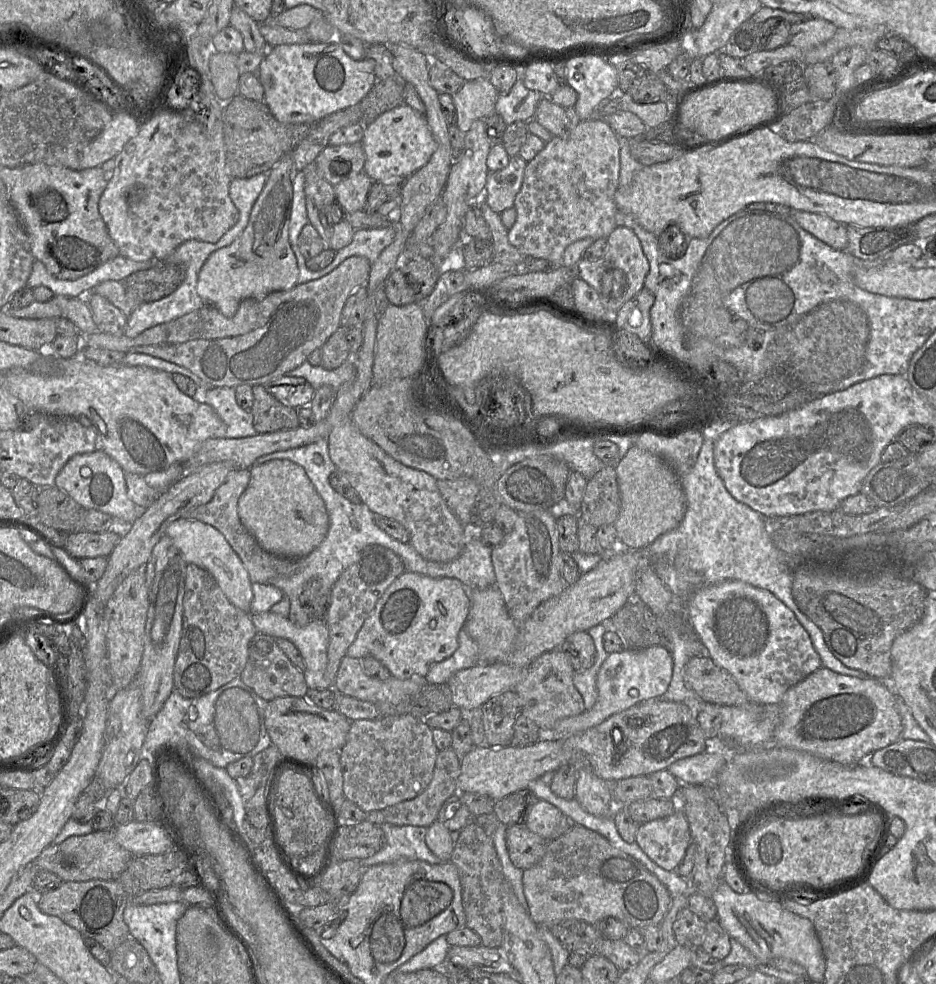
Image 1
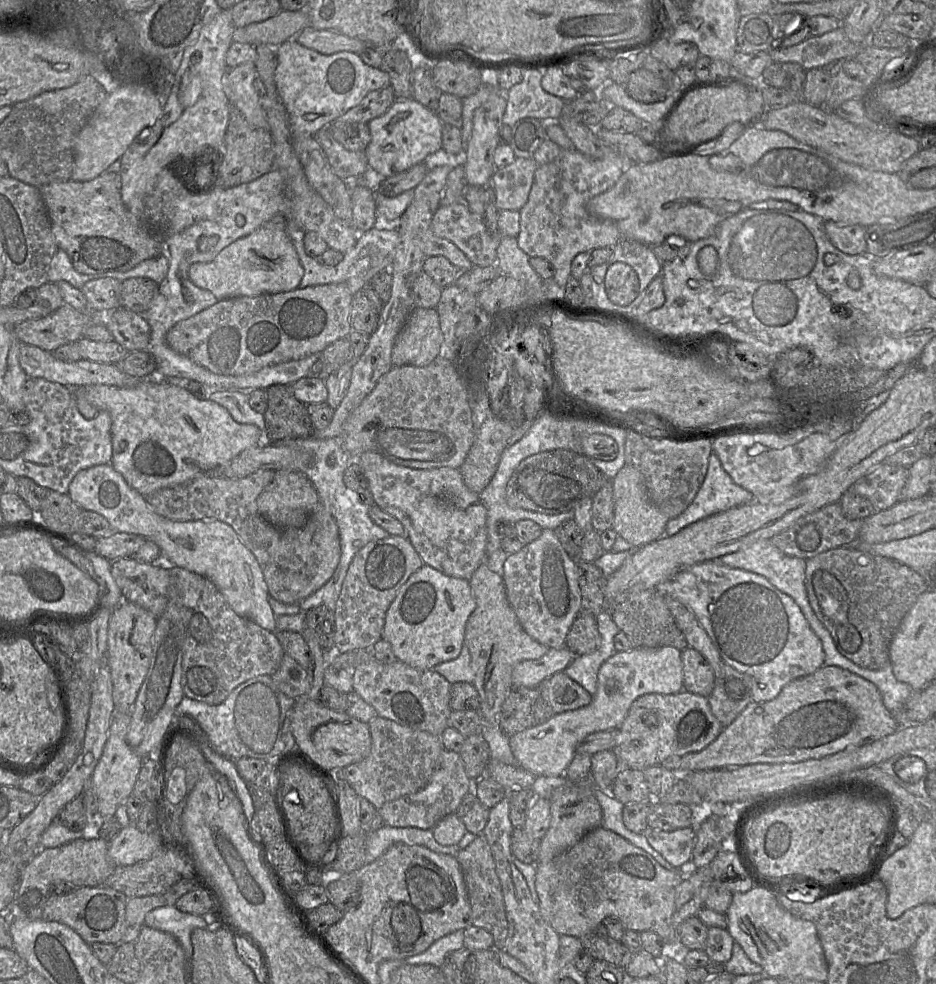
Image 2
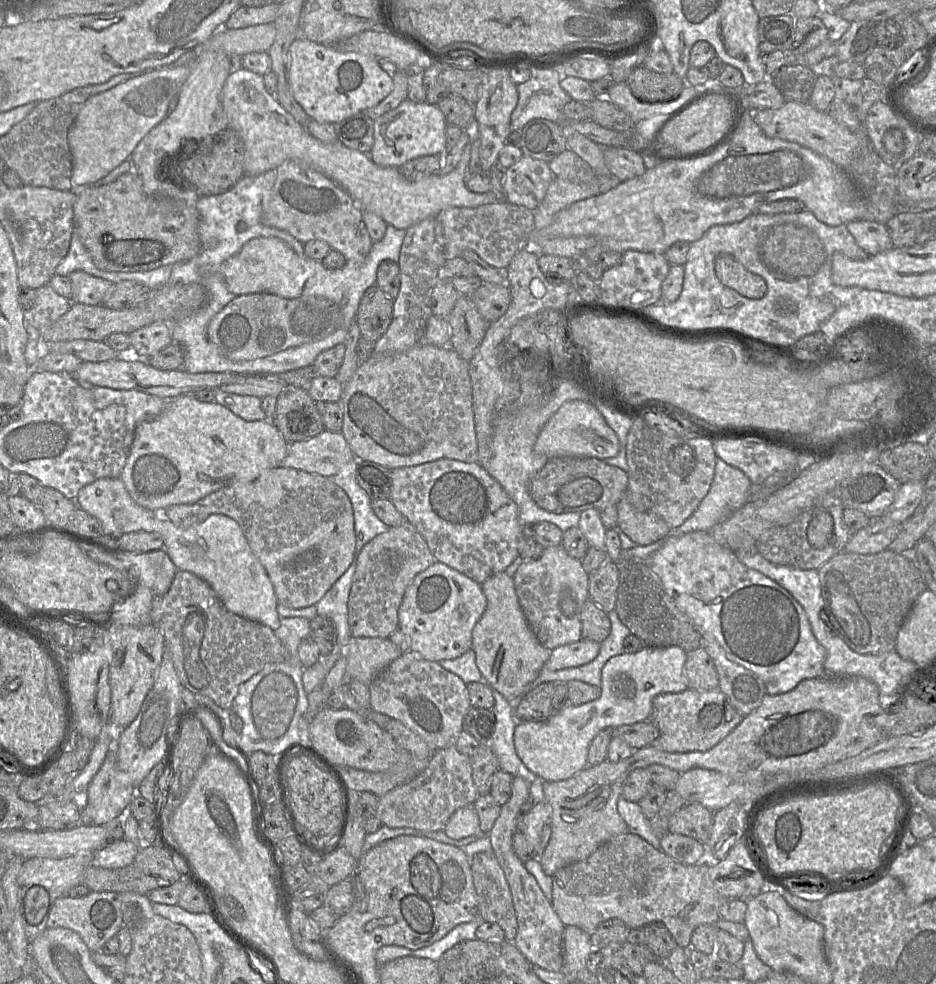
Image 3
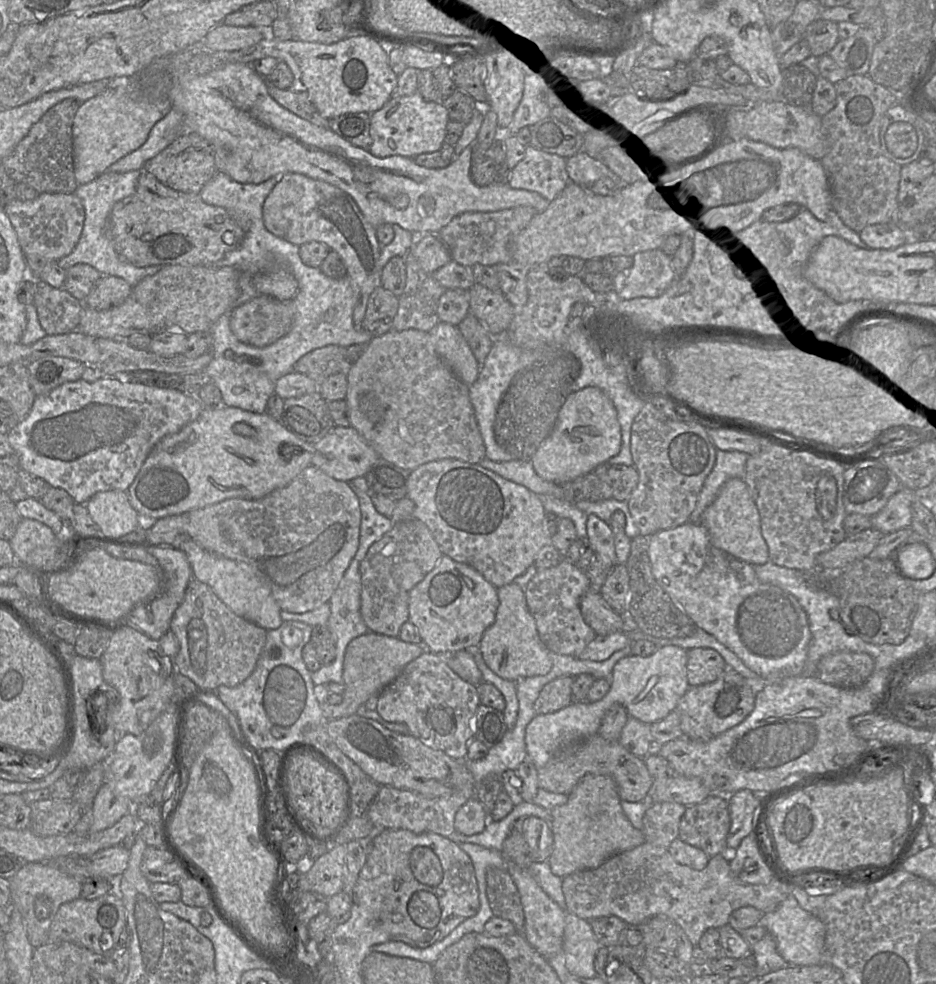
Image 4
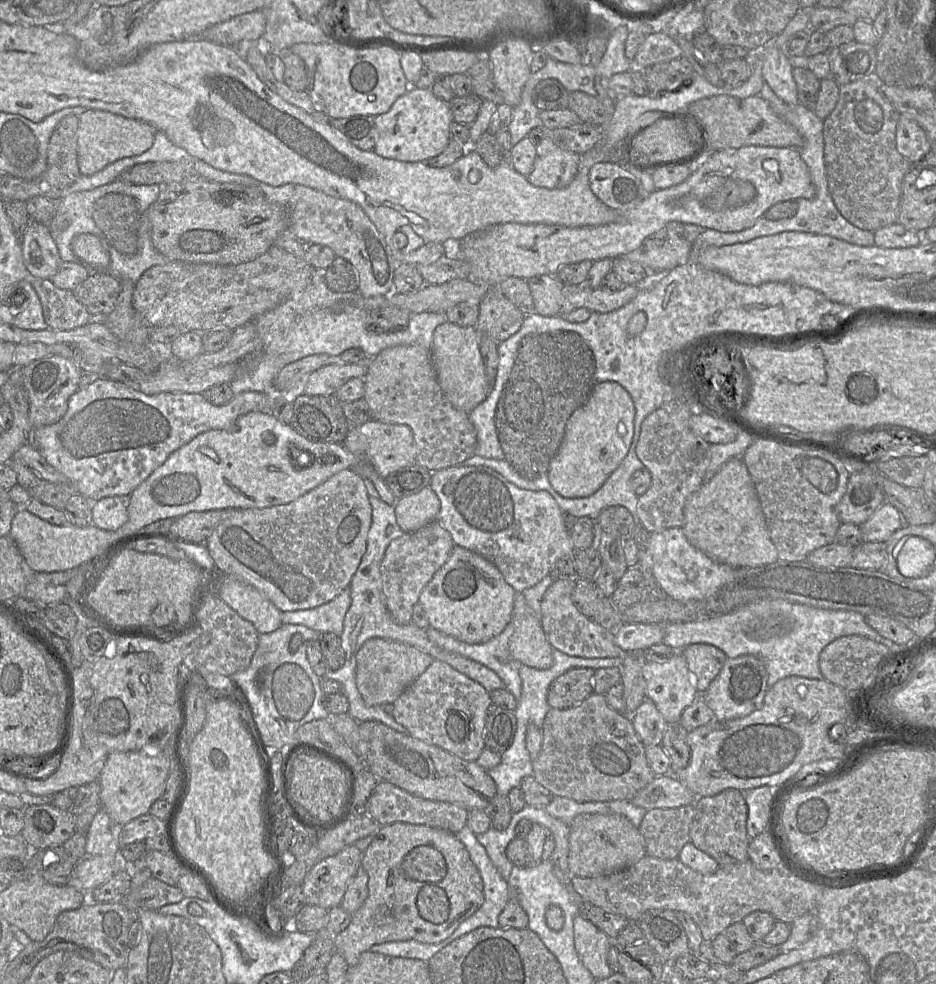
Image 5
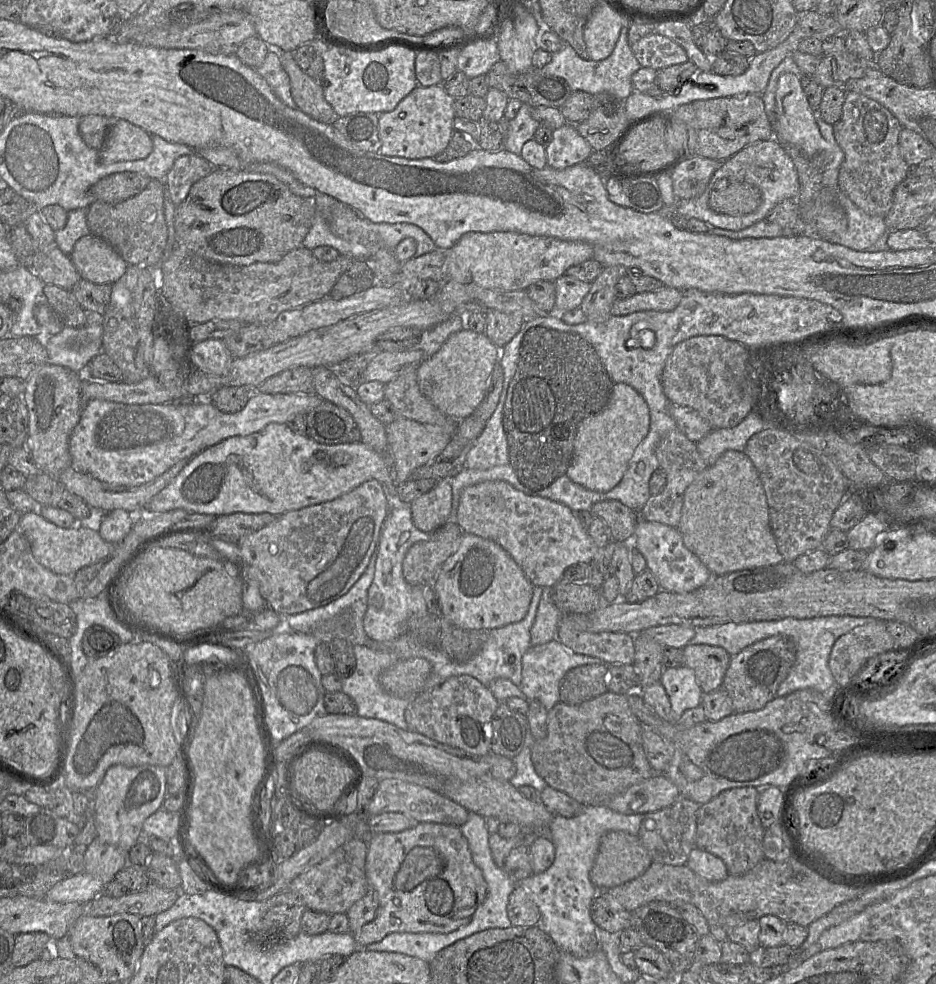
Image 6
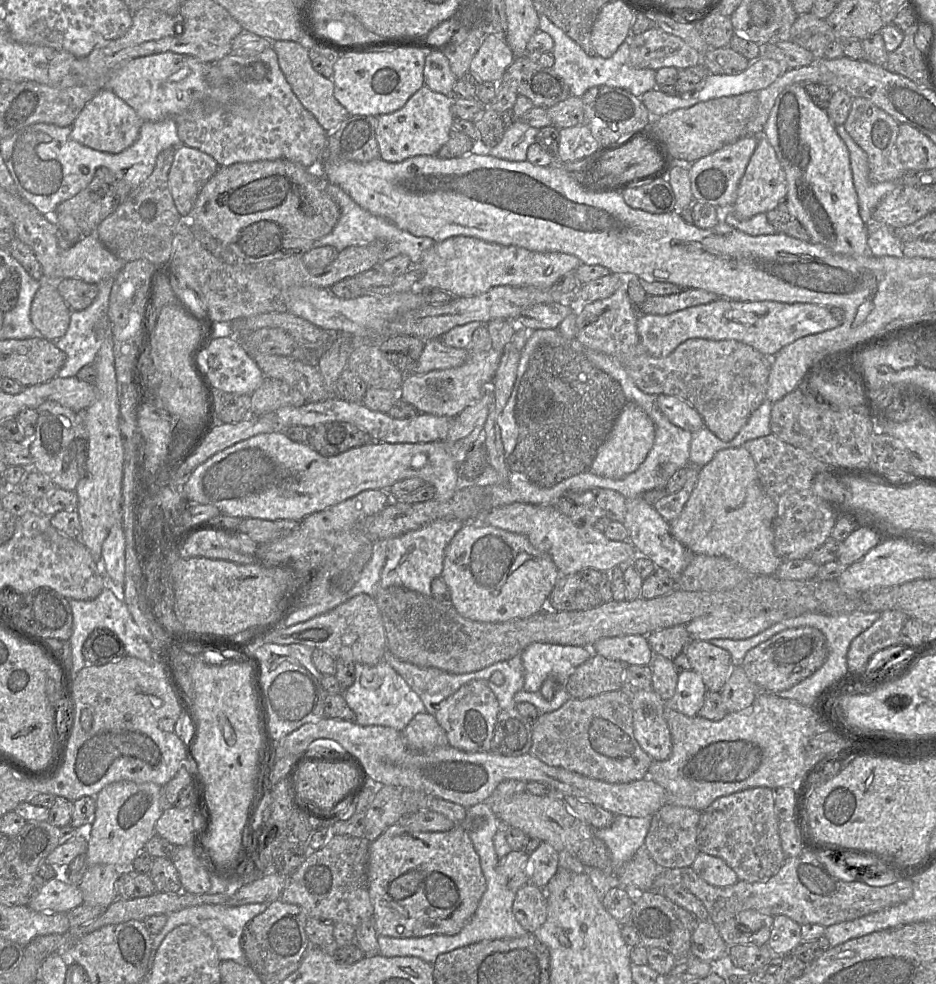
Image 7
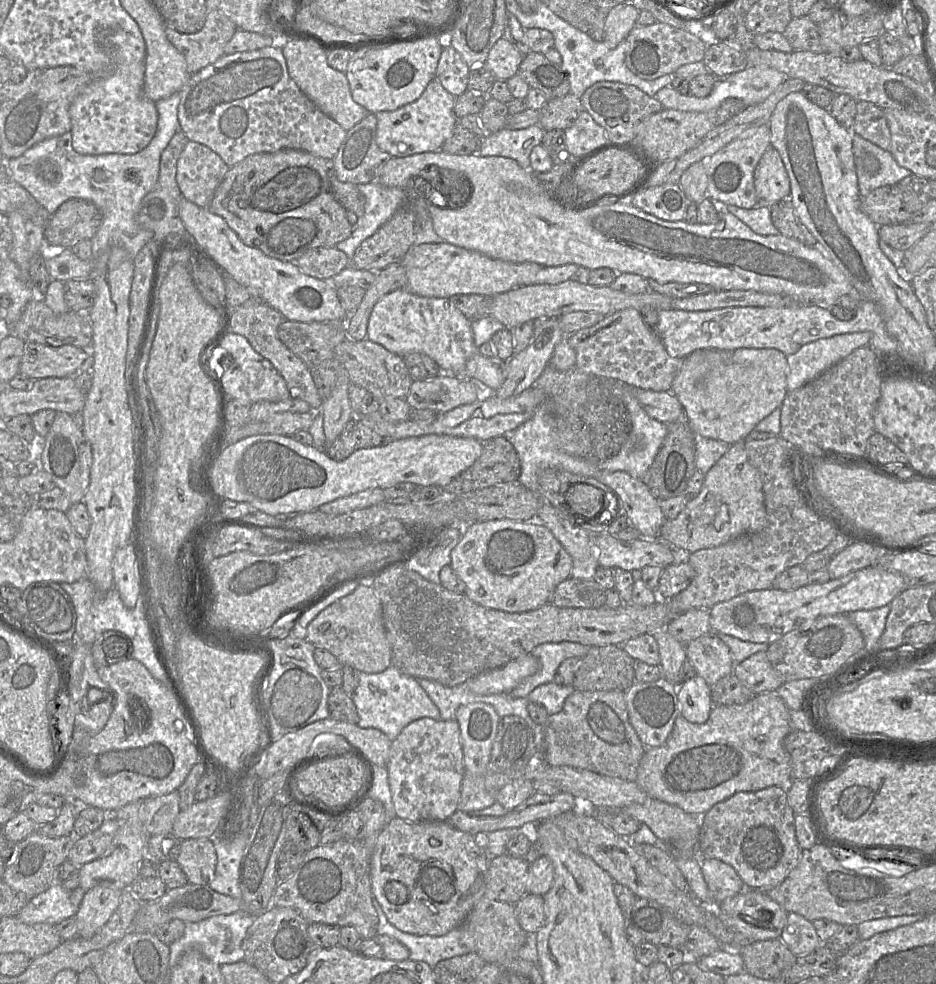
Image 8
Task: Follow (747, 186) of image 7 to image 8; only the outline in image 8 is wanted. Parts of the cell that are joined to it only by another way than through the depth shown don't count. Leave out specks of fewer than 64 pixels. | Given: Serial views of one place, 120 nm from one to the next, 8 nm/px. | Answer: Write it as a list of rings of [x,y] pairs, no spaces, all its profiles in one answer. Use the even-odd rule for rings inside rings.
[[[772,146],[762,155],[754,173],[760,204],[772,205],[790,195],[790,181],[779,152]]]

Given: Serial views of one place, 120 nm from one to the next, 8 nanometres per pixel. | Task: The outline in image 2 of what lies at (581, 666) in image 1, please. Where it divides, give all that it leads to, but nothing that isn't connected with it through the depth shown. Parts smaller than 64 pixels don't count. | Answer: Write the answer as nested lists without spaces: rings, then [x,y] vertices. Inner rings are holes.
[[[581,612],[567,635],[565,647],[576,656],[583,656],[595,652],[601,642],[597,614]]]

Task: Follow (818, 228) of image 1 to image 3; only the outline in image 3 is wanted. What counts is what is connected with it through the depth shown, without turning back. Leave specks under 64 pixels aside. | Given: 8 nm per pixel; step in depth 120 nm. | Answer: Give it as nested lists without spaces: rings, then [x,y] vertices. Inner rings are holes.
[[[867,220],[846,223],[848,231],[869,256],[875,256],[893,248],[889,231],[885,224]]]

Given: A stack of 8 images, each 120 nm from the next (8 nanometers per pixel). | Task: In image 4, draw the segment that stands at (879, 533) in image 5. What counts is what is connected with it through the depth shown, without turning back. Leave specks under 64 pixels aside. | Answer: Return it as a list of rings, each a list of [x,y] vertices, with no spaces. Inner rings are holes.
[[[907,488],[898,490],[881,511],[871,517],[871,528],[879,531],[882,536],[909,528],[912,519],[912,504],[916,492]]]

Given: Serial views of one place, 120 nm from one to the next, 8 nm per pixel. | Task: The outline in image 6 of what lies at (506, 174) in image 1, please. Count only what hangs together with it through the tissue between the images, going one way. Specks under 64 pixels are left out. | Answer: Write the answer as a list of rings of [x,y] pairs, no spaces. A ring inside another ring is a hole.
[[[566,123],[552,135],[552,141],[545,148],[547,166],[551,168],[564,169],[585,162],[594,151],[579,134],[576,125]]]

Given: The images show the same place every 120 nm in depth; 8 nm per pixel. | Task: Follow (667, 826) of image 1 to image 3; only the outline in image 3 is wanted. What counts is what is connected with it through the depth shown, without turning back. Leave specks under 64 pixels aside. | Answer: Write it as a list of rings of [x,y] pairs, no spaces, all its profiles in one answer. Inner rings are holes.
[[[666,833],[660,838],[663,851],[675,861],[694,865],[706,857],[706,847],[700,841],[681,834]]]

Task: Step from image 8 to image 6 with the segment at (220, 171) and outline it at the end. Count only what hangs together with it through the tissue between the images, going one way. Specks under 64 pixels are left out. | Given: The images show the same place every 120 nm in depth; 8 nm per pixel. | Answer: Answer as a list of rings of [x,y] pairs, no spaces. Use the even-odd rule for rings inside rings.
[[[196,152],[178,157],[164,180],[171,202],[175,206],[180,205],[192,185],[209,175],[213,169],[214,167]]]

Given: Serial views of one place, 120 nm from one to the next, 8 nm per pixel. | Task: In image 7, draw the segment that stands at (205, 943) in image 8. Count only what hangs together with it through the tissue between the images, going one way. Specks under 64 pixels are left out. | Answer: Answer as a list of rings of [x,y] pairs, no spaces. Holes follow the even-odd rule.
[[[265,903],[246,904],[242,906],[226,906],[220,904],[202,904],[197,906],[190,906],[173,912],[167,915],[167,921],[162,930],[153,936],[153,955],[155,951],[165,938],[165,936],[174,928],[188,924],[192,925],[206,935],[208,935],[216,948],[218,958],[220,961],[232,960],[241,965],[248,965],[247,958],[243,949],[241,948],[241,937],[245,926],[257,915],[262,913],[267,908]]]

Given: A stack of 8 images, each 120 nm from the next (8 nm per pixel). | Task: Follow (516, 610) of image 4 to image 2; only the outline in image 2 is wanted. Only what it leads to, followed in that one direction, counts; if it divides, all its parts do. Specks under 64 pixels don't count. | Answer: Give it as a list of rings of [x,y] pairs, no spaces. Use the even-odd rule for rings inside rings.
[[[483,563],[468,581],[476,608],[466,624],[464,644],[471,653],[471,667],[475,673],[473,684],[479,694],[479,712],[485,720],[482,734],[486,734],[486,722],[498,723],[502,705],[514,689],[514,667],[522,661],[540,659],[550,648],[531,638],[522,628],[509,603],[503,576]]]

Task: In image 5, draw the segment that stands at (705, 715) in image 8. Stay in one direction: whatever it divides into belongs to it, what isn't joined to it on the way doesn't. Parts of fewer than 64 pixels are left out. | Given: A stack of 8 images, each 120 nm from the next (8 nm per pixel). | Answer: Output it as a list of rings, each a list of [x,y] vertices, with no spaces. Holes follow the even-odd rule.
[[[676,652],[665,662],[646,662],[642,673],[646,682],[646,698],[655,703],[667,723],[679,722],[682,712],[697,699],[697,694],[700,694],[681,652]]]

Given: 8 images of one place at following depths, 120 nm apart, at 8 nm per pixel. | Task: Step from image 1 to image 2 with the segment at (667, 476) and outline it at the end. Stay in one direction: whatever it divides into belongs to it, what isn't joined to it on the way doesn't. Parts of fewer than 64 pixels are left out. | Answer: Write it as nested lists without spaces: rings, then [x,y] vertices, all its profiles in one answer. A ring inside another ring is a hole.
[[[624,465],[612,480],[615,517],[613,529],[634,548],[653,542],[665,534],[670,518],[651,501],[641,473],[632,465]]]

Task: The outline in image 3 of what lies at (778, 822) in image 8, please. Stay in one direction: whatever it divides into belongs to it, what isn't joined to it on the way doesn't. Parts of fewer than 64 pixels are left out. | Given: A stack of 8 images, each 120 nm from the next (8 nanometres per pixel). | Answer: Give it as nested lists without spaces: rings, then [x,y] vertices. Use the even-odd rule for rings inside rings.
[[[687,803],[669,818],[668,830],[706,844],[711,834],[713,817],[714,812],[702,804]]]

